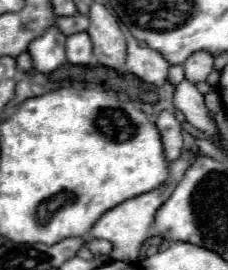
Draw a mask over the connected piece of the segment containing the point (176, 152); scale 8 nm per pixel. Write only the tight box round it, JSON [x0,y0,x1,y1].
[155,110,183,162]

